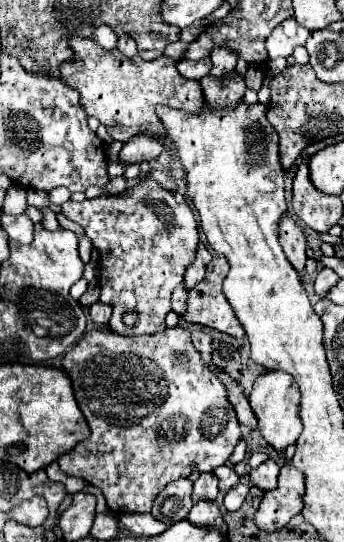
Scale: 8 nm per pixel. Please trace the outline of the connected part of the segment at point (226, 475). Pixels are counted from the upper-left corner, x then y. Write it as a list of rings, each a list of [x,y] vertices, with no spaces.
[[[224,466],[224,468],[216,468],[216,472],[214,472],[218,478],[220,478],[220,484],[218,484],[218,488],[220,488],[220,492],[222,494],[226,494],[232,486],[236,486],[238,484],[238,480],[240,480],[240,476],[234,472],[234,468],[230,468],[230,466]]]

